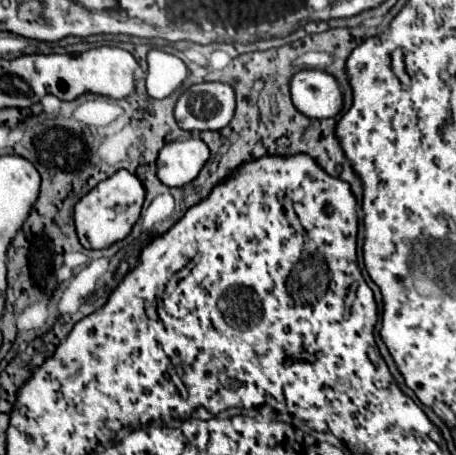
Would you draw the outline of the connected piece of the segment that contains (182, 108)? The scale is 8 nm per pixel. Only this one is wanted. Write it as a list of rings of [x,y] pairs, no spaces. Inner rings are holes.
[[[201,82],[187,88],[175,106],[175,120],[183,130],[221,130],[235,114],[235,92],[229,84]]]

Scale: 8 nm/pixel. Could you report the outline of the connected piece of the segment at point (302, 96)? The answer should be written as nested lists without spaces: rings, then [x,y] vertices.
[[[301,70],[291,80],[291,99],[299,112],[309,118],[335,117],[343,106],[337,80],[321,70]]]

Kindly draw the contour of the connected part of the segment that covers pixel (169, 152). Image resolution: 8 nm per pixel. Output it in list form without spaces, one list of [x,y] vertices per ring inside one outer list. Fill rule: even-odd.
[[[199,136],[175,140],[159,152],[157,176],[165,186],[181,188],[197,178],[207,160],[209,148]]]

